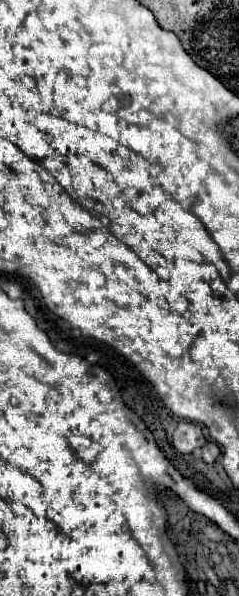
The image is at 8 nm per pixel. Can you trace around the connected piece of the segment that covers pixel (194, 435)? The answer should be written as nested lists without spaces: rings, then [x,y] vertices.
[[[179,421],[177,429],[173,433],[173,447],[181,453],[193,453],[193,449],[203,447],[207,439],[203,437],[203,429],[199,423],[191,421]]]

